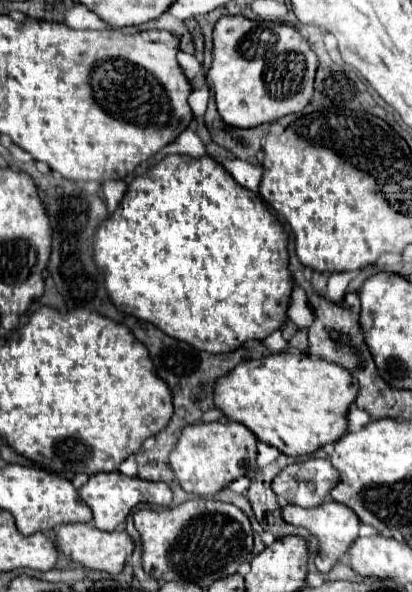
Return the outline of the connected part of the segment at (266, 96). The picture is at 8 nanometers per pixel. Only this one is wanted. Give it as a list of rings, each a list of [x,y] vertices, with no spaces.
[[[223,16],[213,30],[213,62],[205,78],[215,94],[221,118],[235,128],[255,128],[281,116],[301,112],[313,96],[315,70],[317,56],[309,42],[295,28],[283,26],[279,22],[249,20],[245,16]]]

